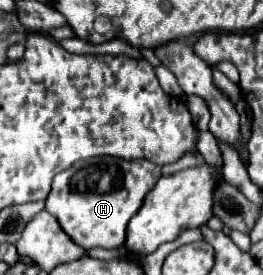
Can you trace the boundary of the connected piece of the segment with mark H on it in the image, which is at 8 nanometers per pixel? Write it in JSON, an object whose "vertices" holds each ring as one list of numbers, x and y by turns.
{"vertices":[[93,157,75,163,67,171,55,175,53,189,47,197,47,211,57,217,63,231,85,249,105,247,121,249,129,219,139,211,145,195,161,177,161,167,147,159,115,159]]}

